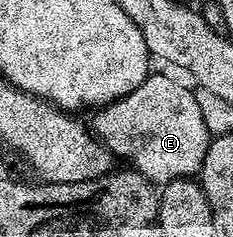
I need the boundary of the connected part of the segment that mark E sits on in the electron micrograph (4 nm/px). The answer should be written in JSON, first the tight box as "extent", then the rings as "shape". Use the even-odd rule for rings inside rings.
{"extent":[89,73,213,185],"shape":[[[151,73],[133,93],[108,103],[92,115],[95,116],[89,119],[89,126],[95,138],[101,139],[112,155],[128,159],[134,170],[156,185],[195,177],[203,170],[205,153],[213,137],[205,129],[205,120],[190,86],[187,88],[167,75]]]}

